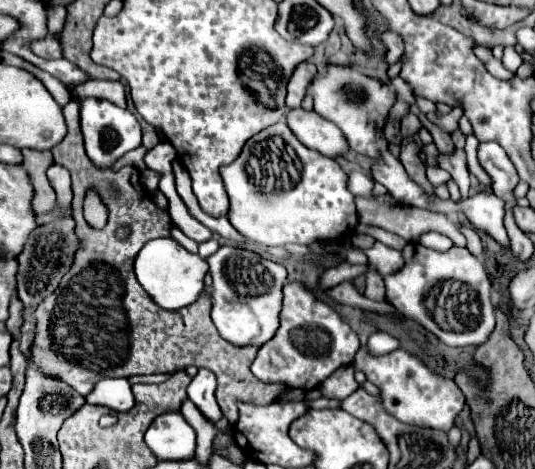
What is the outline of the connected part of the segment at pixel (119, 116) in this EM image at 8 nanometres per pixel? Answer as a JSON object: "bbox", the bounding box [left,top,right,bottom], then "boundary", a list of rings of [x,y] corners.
{"bbox":[79,98,141,168],"boundary":[[[83,98],[79,100],[79,104],[81,104],[79,118],[81,118],[81,132],[85,138],[85,150],[87,156],[93,160],[93,164],[109,168],[117,158],[141,146],[141,126],[129,110],[119,108],[113,102],[101,98]]]}

